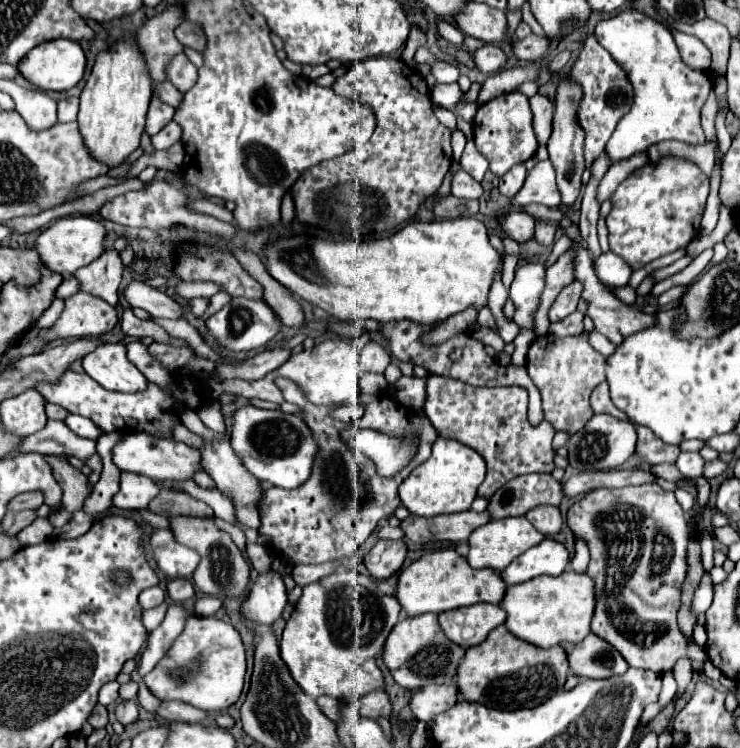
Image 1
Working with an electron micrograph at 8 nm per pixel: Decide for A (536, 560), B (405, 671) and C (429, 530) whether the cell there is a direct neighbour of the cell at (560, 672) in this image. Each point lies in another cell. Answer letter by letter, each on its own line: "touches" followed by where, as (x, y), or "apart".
A: apart
B: touches (457, 667)
C: apart

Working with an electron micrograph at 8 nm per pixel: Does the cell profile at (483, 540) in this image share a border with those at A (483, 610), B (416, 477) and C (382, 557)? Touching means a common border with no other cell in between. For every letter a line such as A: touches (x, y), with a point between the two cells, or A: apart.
A: apart
B: apart
C: apart

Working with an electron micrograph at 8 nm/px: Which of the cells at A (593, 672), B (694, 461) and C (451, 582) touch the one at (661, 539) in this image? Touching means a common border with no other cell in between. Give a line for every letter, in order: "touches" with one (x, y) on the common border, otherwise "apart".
A: touches (611, 645)
B: apart
C: apart

